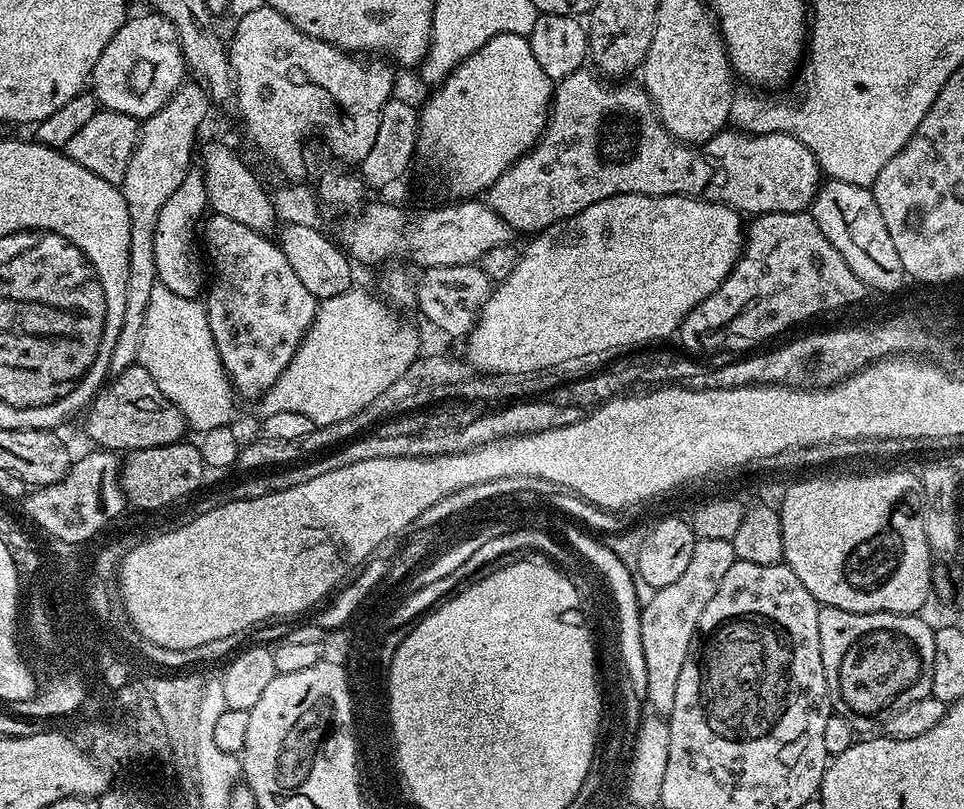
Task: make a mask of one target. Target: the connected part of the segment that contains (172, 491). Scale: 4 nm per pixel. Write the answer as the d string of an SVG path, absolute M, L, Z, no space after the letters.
M181 442L167 444L165 448L143 448L137 452L127 453L120 469L120 485L124 499L136 508L145 508L152 512L155 508L164 508L191 492L200 488L204 480L206 465L199 447L195 443Z

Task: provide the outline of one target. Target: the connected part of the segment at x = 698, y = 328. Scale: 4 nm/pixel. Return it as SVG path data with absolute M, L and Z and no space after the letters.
M807 211L802 212L762 212L751 217L746 228L744 250L730 274L686 318L680 323L678 337L689 353L696 354L699 348L716 352L719 348L744 348L751 340L768 340L819 312L831 308L844 308L856 304L866 295L864 283L846 266L846 258L830 246L830 238L818 230L818 222Z

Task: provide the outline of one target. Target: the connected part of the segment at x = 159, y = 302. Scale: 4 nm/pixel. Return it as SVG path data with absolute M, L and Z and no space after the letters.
M159 282L154 285L142 327L138 362L158 382L164 397L182 410L184 423L191 431L193 428L203 434L233 423L238 397L214 346L208 309L199 299L174 294Z

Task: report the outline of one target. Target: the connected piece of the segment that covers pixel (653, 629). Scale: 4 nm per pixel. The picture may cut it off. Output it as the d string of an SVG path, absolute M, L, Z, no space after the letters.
M697 539L686 571L675 582L670 582L670 586L656 589L650 606L640 609L640 637L645 658L642 682L648 691L653 713L670 714L674 710L674 690L678 690L678 674L682 674L682 666L692 645L698 618L702 618L706 602L714 598L718 582L722 582L726 570L730 570L735 561L736 555L731 540Z

